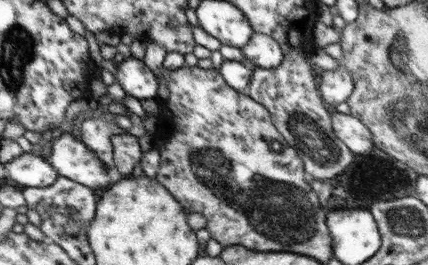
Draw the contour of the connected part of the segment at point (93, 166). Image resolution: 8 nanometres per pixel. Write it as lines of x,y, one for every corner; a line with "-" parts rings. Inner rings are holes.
63,132
58,139
53,139
45,150
45,159
58,171
59,176
63,176
73,180
74,182
83,184
88,188
96,189
101,187
109,187
117,180
117,174
112,174
107,169
104,161
96,158
94,152
90,152
88,148
82,144
77,138
70,133

